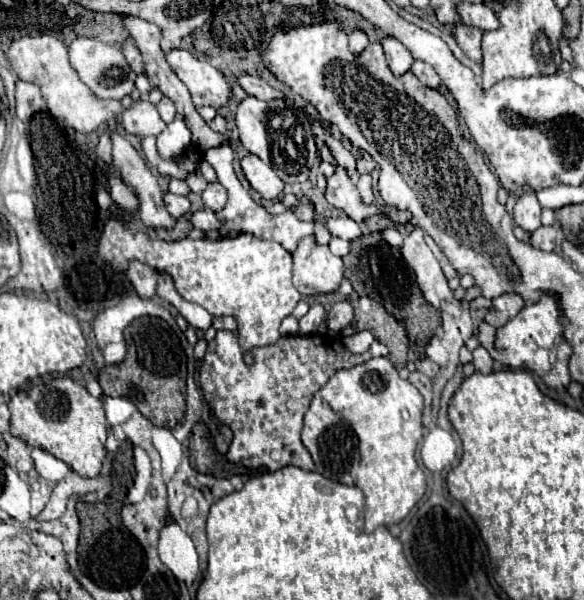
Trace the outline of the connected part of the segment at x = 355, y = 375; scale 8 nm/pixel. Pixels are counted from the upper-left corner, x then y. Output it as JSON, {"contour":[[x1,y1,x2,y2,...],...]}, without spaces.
{"contour":[[371,358,365,364,335,372,329,382,315,392,305,414,303,444,315,460,315,470,335,482,359,486,367,498,365,502,365,530,373,532,377,526,389,526,403,520,409,510,425,494,425,474,415,460,415,448,423,438,423,396,409,382,403,380,389,358]]}

